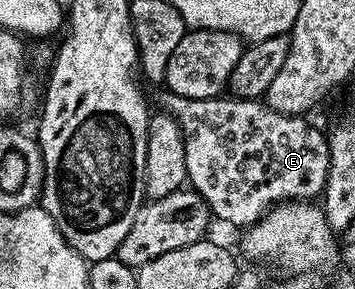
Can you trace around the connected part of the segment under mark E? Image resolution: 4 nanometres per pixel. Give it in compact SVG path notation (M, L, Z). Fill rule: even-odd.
M161 92L157 102L161 105L158 107L179 124L187 154L188 185L205 199L214 219L248 228L264 217L272 206L286 201L310 201L324 191L330 164L328 137L323 130L309 124L306 117L277 113L264 101L232 96L191 100Z

